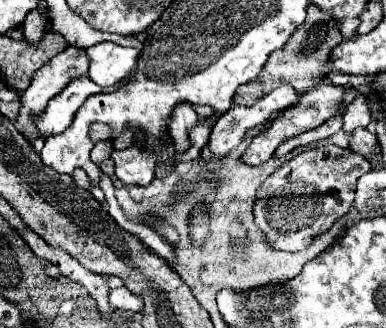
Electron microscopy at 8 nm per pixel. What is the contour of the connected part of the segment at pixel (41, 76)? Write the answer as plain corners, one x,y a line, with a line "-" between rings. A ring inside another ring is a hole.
68,47
66,51
62,51
60,55
56,55
52,61
48,61
40,71
36,71
36,75
32,77
30,87
22,93
22,109
20,109
20,117
16,119
18,127
22,127
22,129
20,129
22,135
26,135
30,143
34,143
34,139
38,139
38,131
36,131
36,125
34,125
32,117
34,117
34,115
40,115
42,109
46,109
50,97
58,95
70,81
88,75
88,65
90,65
90,59
88,59
88,55
86,55
84,49

